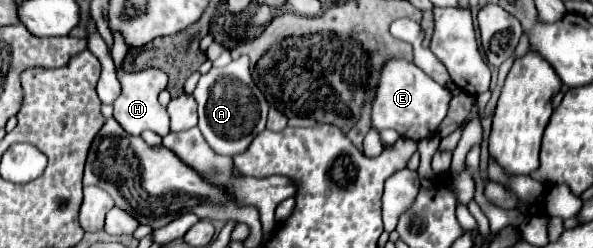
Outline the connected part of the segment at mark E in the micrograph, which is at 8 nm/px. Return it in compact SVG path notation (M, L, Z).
M404 59L388 61L380 77L376 99L372 103L372 127L378 131L396 129L402 137L408 137L414 141L426 139L436 133L438 125L446 117L450 99L452 99L452 93L446 87L434 83L414 63Z

